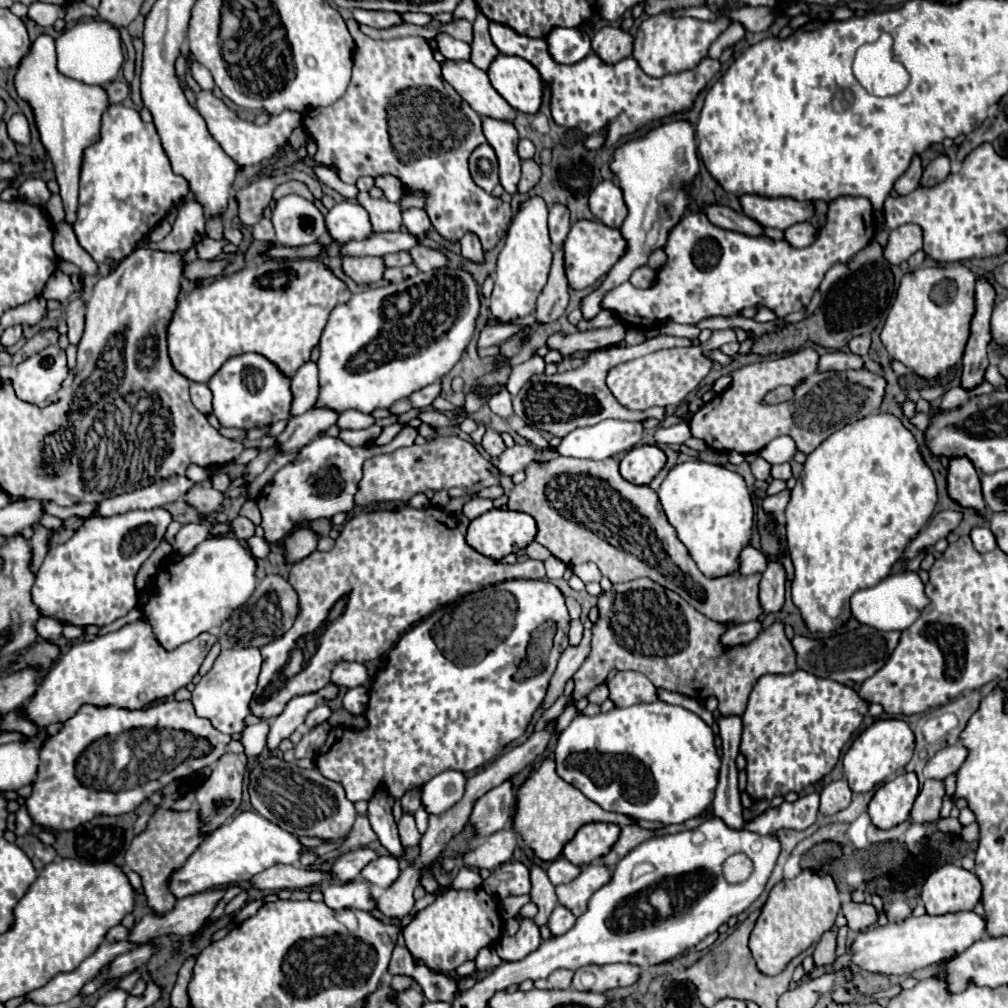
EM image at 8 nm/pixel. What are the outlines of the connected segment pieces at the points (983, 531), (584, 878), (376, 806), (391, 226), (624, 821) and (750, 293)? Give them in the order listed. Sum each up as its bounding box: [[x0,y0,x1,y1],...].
[[970,527,996,553],[556,861,612,917],[368,787,406,859],[356,177,402,233],[514,759,635,861],[600,197,874,329]]

